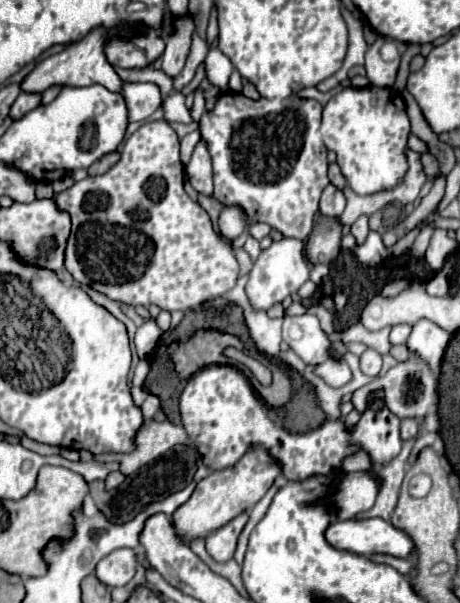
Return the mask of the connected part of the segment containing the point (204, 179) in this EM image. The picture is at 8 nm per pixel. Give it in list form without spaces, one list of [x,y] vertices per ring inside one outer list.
[[[200,140],[194,148],[194,154],[186,166],[186,174],[190,184],[204,196],[212,196],[212,164],[210,164],[210,154],[206,148],[206,142]]]

